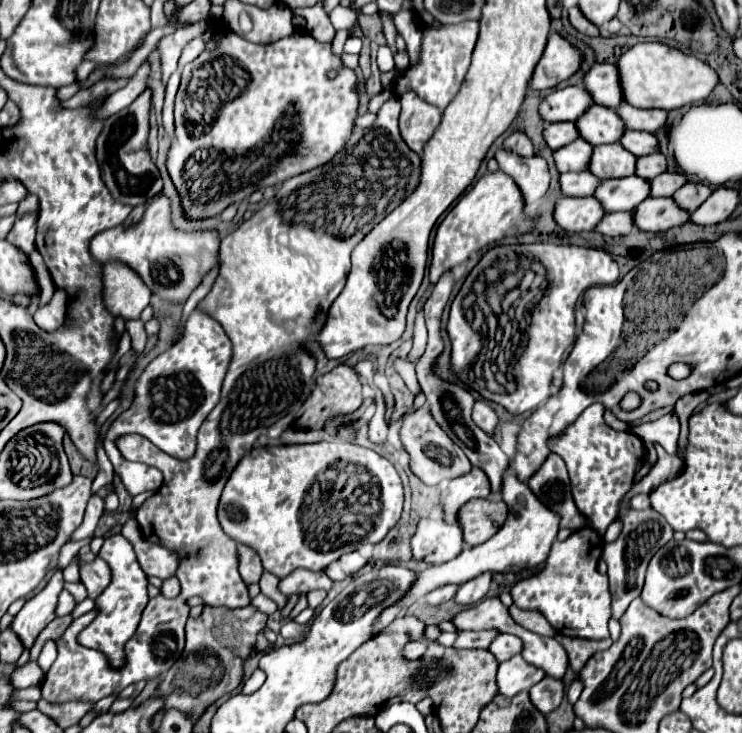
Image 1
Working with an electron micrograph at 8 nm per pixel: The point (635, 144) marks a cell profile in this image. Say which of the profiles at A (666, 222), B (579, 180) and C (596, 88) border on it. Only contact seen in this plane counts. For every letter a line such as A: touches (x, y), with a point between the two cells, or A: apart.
A: apart
B: apart
C: apart

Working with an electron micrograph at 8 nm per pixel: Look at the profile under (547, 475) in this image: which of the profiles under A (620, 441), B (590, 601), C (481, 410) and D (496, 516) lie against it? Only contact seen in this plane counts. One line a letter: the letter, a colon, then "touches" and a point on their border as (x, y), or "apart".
A: touches (569, 485)
B: touches (579, 528)
C: apart
D: apart

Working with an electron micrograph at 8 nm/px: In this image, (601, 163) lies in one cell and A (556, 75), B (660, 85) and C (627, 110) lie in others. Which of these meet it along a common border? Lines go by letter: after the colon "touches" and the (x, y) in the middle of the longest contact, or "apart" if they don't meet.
A: apart
B: apart
C: apart

